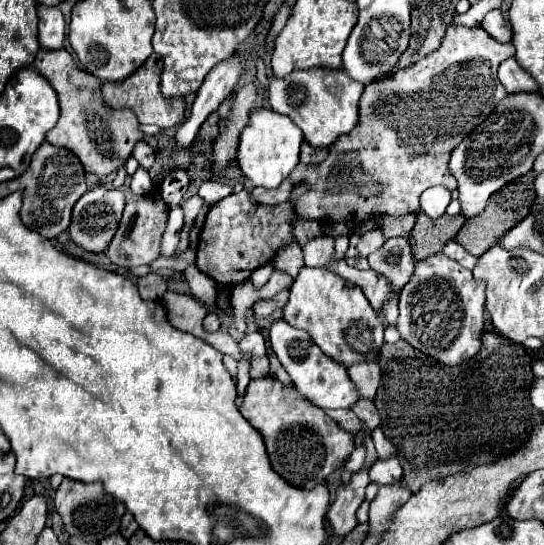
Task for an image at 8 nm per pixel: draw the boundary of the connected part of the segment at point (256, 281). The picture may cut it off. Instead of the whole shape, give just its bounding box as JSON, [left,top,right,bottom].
[251,262,273,288]

